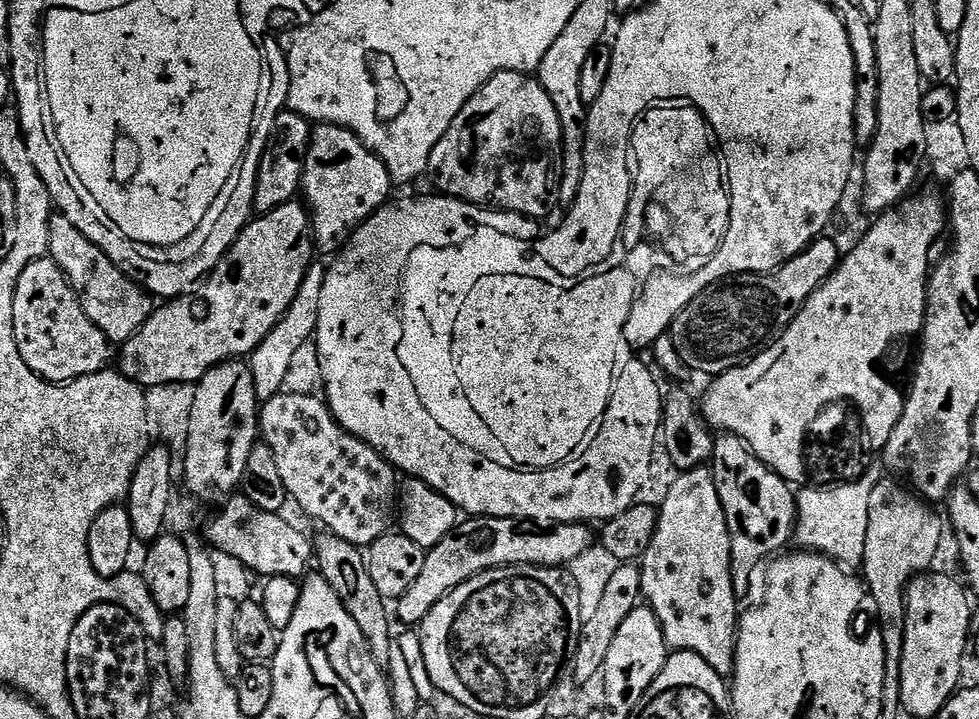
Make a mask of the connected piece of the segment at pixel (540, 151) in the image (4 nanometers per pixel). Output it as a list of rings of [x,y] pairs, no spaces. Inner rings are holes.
[[[500,72],[477,90],[474,98],[462,106],[458,118],[450,122],[450,130],[442,134],[428,163],[430,176],[436,179],[441,193],[464,200],[467,204],[491,206],[502,212],[541,218],[560,204],[560,183],[564,173],[564,125],[550,102],[550,94],[535,75],[522,72]]]

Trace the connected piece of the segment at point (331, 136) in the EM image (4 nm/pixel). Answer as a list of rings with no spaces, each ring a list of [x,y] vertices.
[[[323,122],[313,127],[304,163],[302,200],[312,218],[314,248],[321,257],[332,258],[341,252],[358,226],[389,203],[392,188],[394,181],[384,163],[349,128]]]

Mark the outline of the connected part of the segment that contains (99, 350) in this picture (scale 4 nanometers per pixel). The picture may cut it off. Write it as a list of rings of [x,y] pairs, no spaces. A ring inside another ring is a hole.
[[[50,258],[30,262],[22,270],[22,278],[18,278],[14,290],[14,338],[22,362],[50,384],[70,384],[109,367],[110,337],[86,318],[86,310],[82,310],[66,274]]]

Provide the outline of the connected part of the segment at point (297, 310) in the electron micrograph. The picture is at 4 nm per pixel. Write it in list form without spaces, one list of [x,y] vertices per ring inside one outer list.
[[[313,259],[306,270],[306,278],[302,278],[302,286],[298,286],[298,294],[294,294],[294,302],[286,310],[286,314],[274,326],[274,330],[266,338],[262,338],[259,346],[247,357],[247,364],[254,374],[254,394],[257,401],[263,402],[279,396],[285,391],[288,375],[296,364],[296,355],[304,348],[304,343],[311,341],[316,335],[318,326],[318,310],[322,303],[322,286],[326,282],[328,264],[323,259]]]

